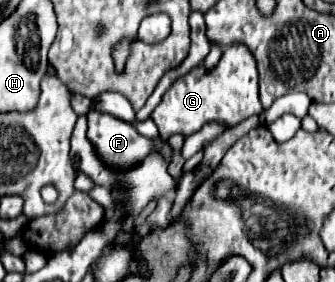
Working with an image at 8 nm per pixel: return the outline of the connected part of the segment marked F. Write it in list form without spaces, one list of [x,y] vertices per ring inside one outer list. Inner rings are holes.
[[[92,109],[88,113],[88,137],[90,137],[90,143],[94,145],[94,149],[98,149],[98,157],[102,157],[102,161],[106,161],[106,165],[110,165],[110,169],[134,169],[134,165],[138,165],[138,161],[144,161],[152,153],[160,153],[166,159],[166,163],[172,161],[172,147],[168,141],[142,137],[134,129],[134,125],[130,125],[122,119],[116,119],[112,115],[98,113],[96,109]]]

